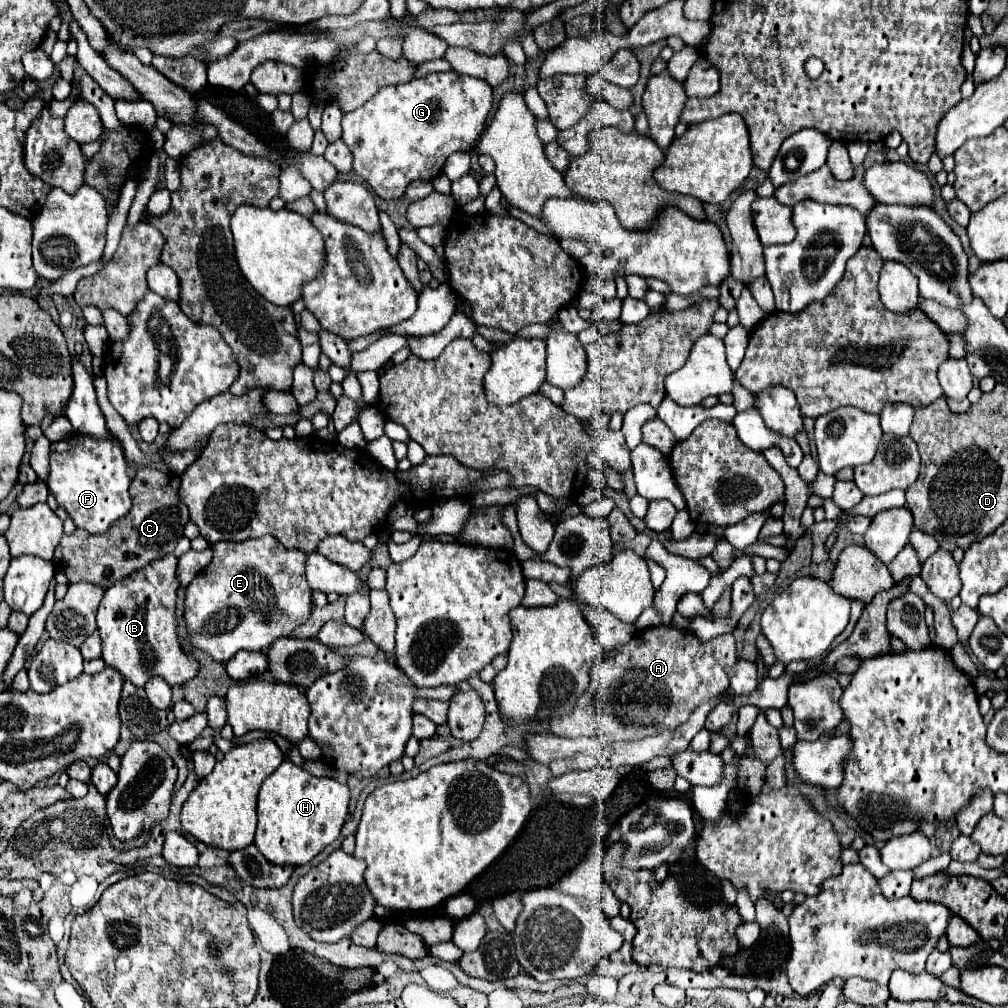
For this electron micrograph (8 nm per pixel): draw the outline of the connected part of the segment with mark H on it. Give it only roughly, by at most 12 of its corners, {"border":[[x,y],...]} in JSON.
{"border":[[289,760],[261,784],[253,844],[311,862],[339,836],[347,784]]}

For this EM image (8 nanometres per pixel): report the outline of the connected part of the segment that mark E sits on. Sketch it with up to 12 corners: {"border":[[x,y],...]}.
{"border":[[218,542],[185,596],[219,662],[307,622],[307,554]]}

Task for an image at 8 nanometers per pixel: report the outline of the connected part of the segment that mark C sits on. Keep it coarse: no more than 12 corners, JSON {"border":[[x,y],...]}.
{"border":[[139,470],[105,534],[63,534],[55,570],[109,588],[175,550],[179,478]]}

